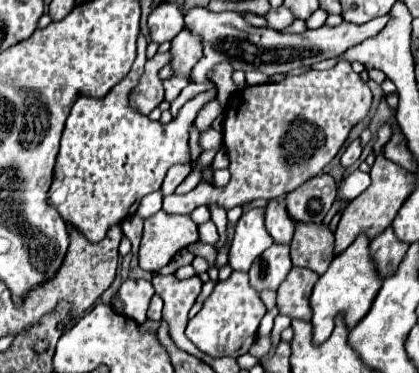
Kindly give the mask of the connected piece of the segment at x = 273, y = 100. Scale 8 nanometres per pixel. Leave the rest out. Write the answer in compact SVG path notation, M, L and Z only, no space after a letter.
M337 62L333 68L317 72L309 70L301 76L287 76L281 82L269 82L261 86L249 86L239 92L235 92L225 108L225 124L223 124L223 142L229 156L229 170L231 170L231 182L223 188L215 188L209 184L197 184L191 192L177 196L165 196L163 198L163 210L167 214L189 214L197 206L203 204L219 204L221 208L229 210L233 206L245 206L257 198L273 200L283 194L289 194L309 178L317 176L323 166L327 166L333 156L339 152L343 142L347 140L351 128L369 112L371 108L371 90L367 84L359 78L359 74L353 72L351 62Z

